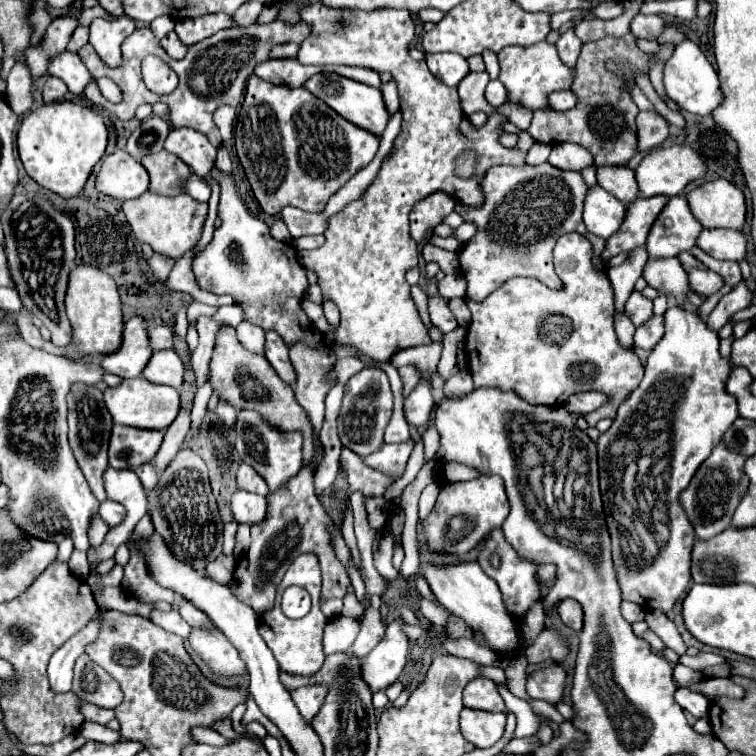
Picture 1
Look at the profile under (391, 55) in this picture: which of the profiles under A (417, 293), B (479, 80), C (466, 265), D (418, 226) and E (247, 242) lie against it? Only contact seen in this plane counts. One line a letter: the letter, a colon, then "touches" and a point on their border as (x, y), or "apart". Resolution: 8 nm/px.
A: touches (417, 309)
B: touches (460, 104)
C: touches (480, 186)
D: touches (420, 200)
E: touches (300, 262)

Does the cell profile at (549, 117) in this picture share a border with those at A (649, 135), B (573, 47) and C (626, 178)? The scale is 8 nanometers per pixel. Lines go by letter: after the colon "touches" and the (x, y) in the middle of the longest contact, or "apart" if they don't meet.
A: touches (636, 131)
B: touches (577, 61)
C: touches (610, 164)

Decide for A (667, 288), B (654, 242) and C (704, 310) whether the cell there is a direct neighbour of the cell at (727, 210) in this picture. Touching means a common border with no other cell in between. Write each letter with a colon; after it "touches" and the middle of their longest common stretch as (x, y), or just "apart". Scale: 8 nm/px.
A: apart
B: touches (692, 212)
C: apart

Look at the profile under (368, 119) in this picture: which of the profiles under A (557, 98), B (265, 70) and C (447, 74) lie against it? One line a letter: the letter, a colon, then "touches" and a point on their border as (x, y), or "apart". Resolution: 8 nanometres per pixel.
A: apart
B: touches (311, 76)
C: apart

